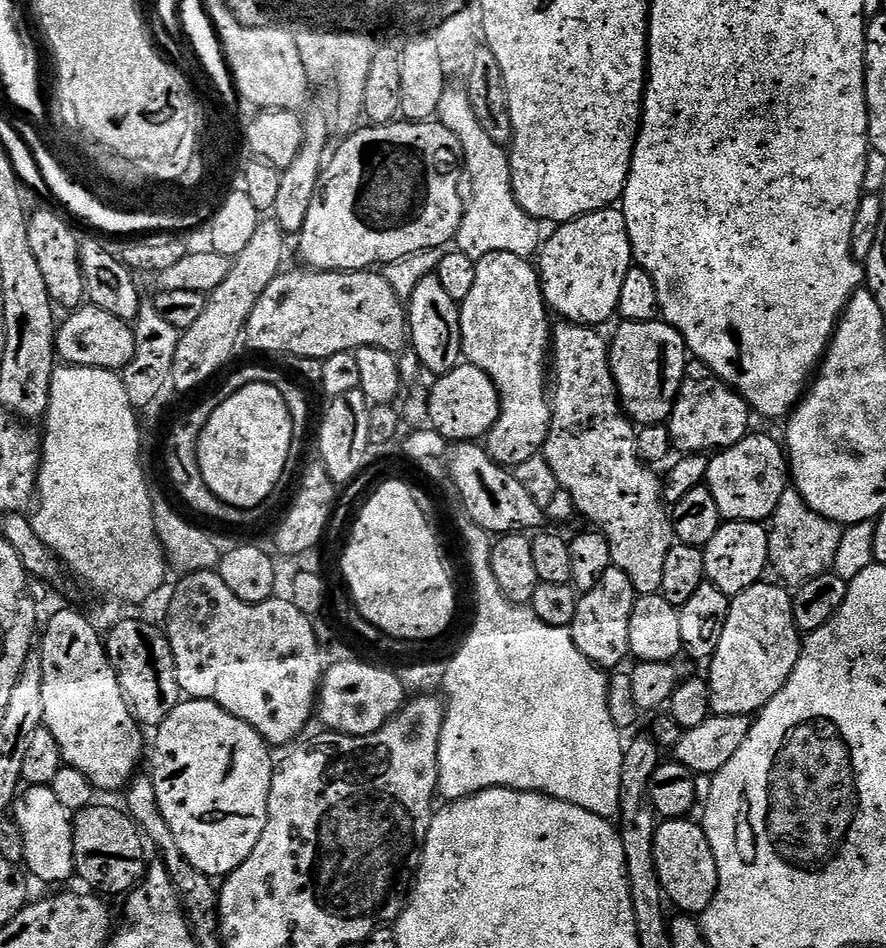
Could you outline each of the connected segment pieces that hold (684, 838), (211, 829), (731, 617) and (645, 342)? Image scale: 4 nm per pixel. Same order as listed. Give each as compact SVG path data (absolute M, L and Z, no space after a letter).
M692 818L661 819L654 838L654 862L661 890L671 907L673 904L684 914L699 914L708 909L710 902L714 902L720 885L718 862L714 862L714 850L710 850L710 842L697 821L695 824Z
M187 698L181 699L179 706L160 723L159 728L155 729L154 736L156 736L156 745L153 748L151 745L150 748L150 760L152 756L150 775L154 782L154 794L158 794L158 810L162 810L162 818L166 818L166 826L170 826L170 834L174 834L174 842L178 842L178 850L182 850L190 866L202 870L202 874L213 878L229 876L238 866L242 866L242 862L246 862L246 858L250 858L254 846L258 846L258 838L262 838L262 830L266 830L268 799L274 771L274 760L272 764L272 756L268 753L271 752L270 745L262 739L258 730L246 726L246 722L234 718L234 714L222 710L222 706L209 700L189 700Z
M761 582L731 597L726 627L706 673L710 708L717 716L755 717L786 686L798 662L802 633L794 622L792 592L776 584Z
M659 319L650 322L634 322L633 320L621 323L616 337L610 340L610 359L612 361L612 373L616 382L616 389L620 391L620 402L624 411L637 425L664 424L672 416L676 405L676 399L682 386L684 371L690 359L688 345L680 337L677 328L671 328Z

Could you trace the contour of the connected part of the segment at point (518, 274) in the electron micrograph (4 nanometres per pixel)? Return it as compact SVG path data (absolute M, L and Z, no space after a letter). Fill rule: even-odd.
M487 254L476 261L474 286L460 304L460 333L463 359L482 370L494 382L500 395L500 413L488 431L486 447L494 462L514 470L529 458L541 455L548 431L552 428L552 401L550 399L550 309L544 303L544 287L540 285L539 271L531 259L516 254Z

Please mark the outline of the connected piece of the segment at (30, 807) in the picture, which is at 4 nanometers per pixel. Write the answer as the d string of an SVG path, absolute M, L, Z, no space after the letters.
M46 784L25 787L17 795L14 805L15 812L14 821L18 826L18 830L22 832L22 841L25 847L23 867L29 873L32 871L44 884L60 884L56 886L67 885L64 883L70 878L73 879L76 870L74 866L74 834L72 833L73 813L68 812L66 806L62 806L62 802L56 797L54 790Z

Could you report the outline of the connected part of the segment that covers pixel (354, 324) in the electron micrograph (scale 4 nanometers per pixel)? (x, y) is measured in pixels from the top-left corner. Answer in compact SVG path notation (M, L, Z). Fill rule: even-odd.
M376 270L362 272L304 272L281 271L280 275L262 290L258 306L248 319L246 344L256 352L289 352L304 360L323 362L334 354L355 352L357 348L381 348L387 352L400 354L409 347L408 314L406 304L394 292L387 278Z

